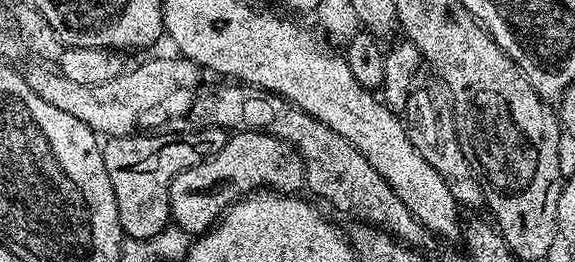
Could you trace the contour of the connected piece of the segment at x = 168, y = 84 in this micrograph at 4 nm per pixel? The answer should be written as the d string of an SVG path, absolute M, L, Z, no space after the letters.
M172 56L147 60L137 68L128 67L117 78L100 84L78 84L51 66L26 70L25 77L33 94L45 98L49 106L57 106L57 110L73 114L73 118L85 122L85 126L89 126L100 137L130 136L138 129L135 127L142 122L143 116L150 112L159 112L164 108L167 112L190 113L193 107L191 91L199 84L201 69L191 60Z

